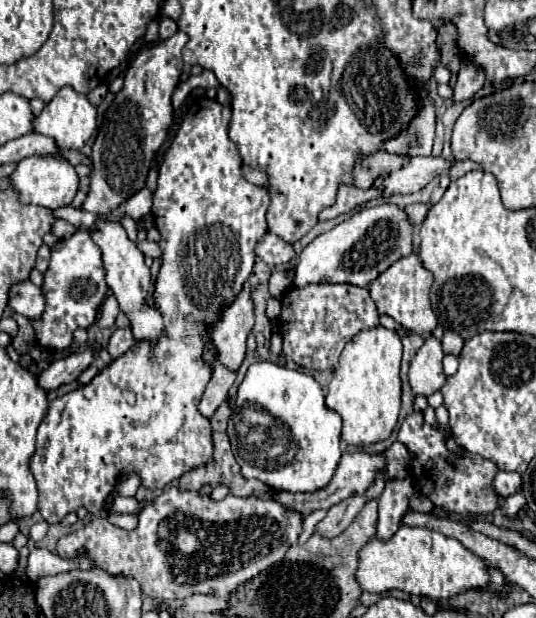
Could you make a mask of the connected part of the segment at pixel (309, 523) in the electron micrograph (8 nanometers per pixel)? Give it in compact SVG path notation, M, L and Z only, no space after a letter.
M316 510L305 517L303 522L303 531L298 539L299 545L303 545L311 537L317 523L324 519L326 514L327 510Z

